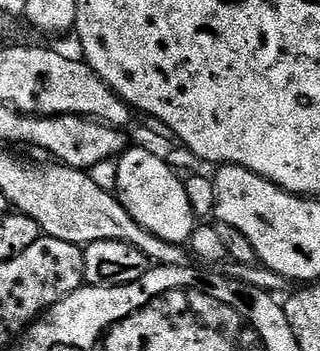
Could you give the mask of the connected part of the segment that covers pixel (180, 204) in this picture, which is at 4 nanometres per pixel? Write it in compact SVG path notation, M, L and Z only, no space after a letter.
M126 147L116 161L118 182L115 195L122 206L148 232L165 242L188 245L195 227L195 215L188 201L185 180L177 177L169 169L169 164L161 156L148 152L145 148Z

